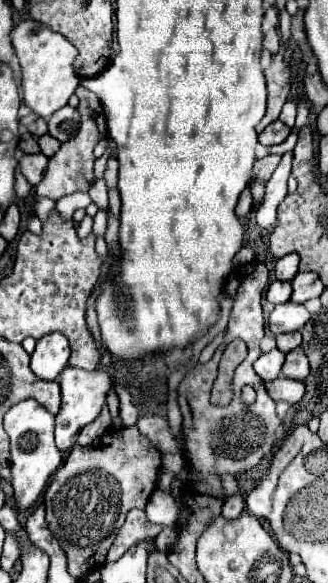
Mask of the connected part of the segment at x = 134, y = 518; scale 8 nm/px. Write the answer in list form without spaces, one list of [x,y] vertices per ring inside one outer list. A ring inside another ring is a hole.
[[[134,509],[128,513],[126,523],[122,525],[122,529],[116,535],[114,545],[108,551],[108,559],[106,561],[116,561],[120,559],[132,545],[136,545],[142,539],[148,537],[156,537],[162,531],[162,525],[154,525],[146,519],[146,513],[142,509]]]

